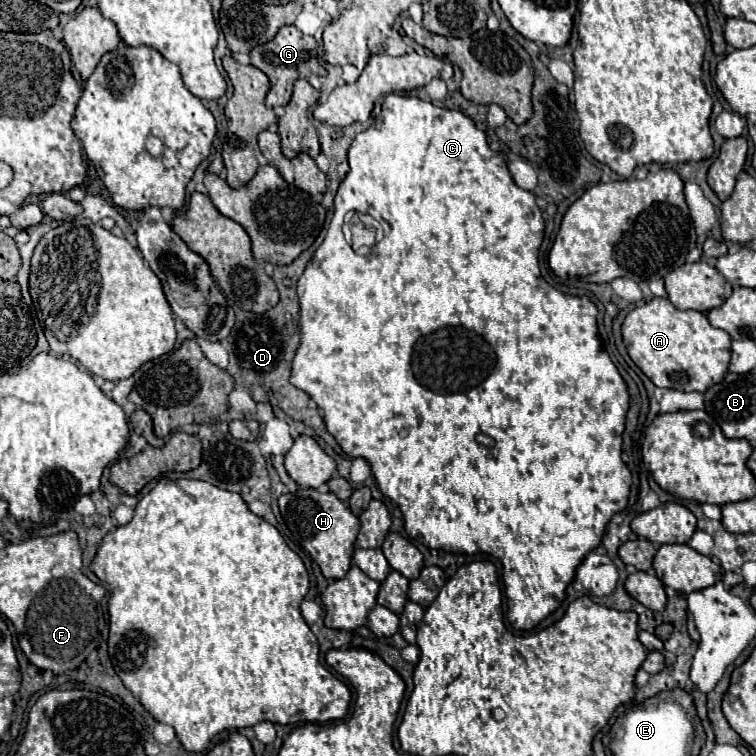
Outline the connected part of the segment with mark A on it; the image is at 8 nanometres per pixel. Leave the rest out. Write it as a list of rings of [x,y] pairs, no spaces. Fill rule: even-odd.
[[[653,298],[633,308],[623,322],[623,342],[631,360],[659,388],[705,392],[723,380],[731,360],[731,336],[713,328],[697,310],[675,308],[669,298]]]

